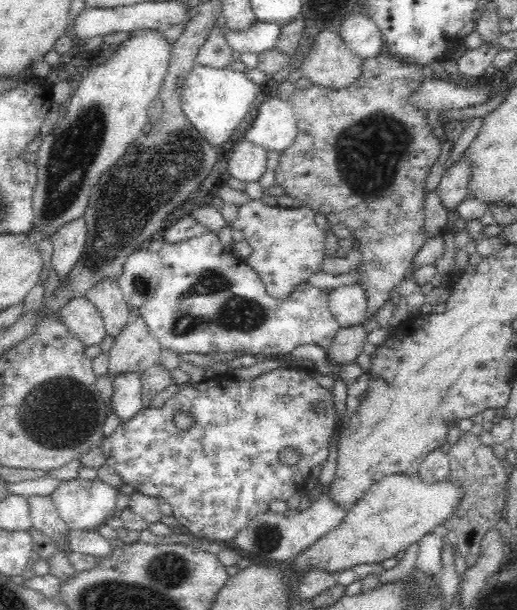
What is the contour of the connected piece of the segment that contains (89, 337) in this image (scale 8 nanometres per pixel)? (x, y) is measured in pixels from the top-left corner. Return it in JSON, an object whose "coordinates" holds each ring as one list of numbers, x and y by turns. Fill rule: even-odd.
{"coordinates":[[85,297,70,299,62,304,59,317,71,335,85,347,98,345,106,337,101,313]]}

